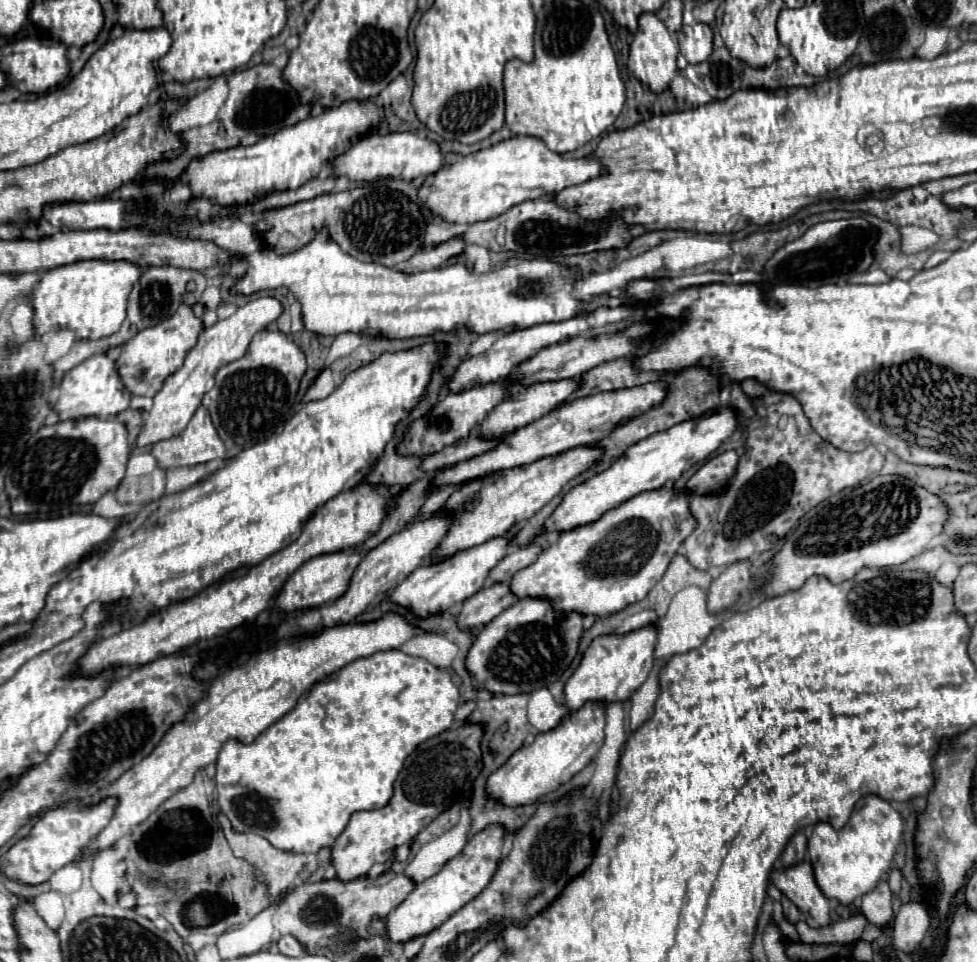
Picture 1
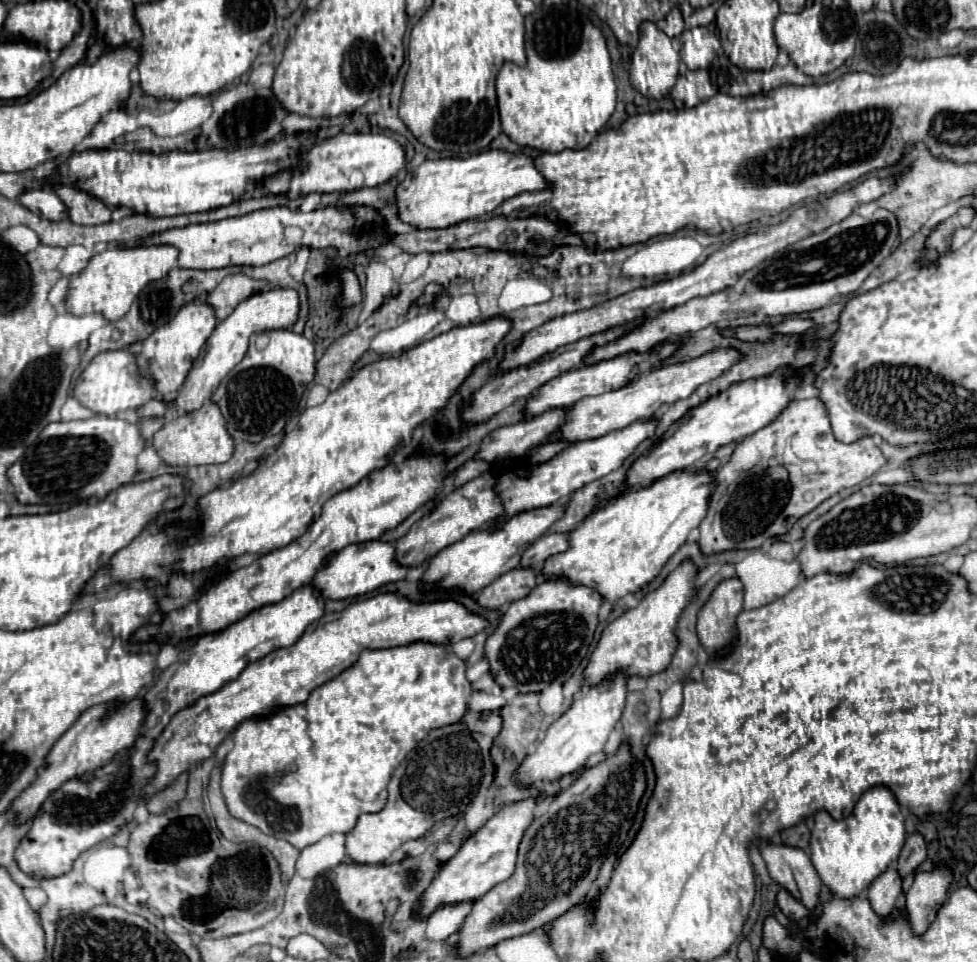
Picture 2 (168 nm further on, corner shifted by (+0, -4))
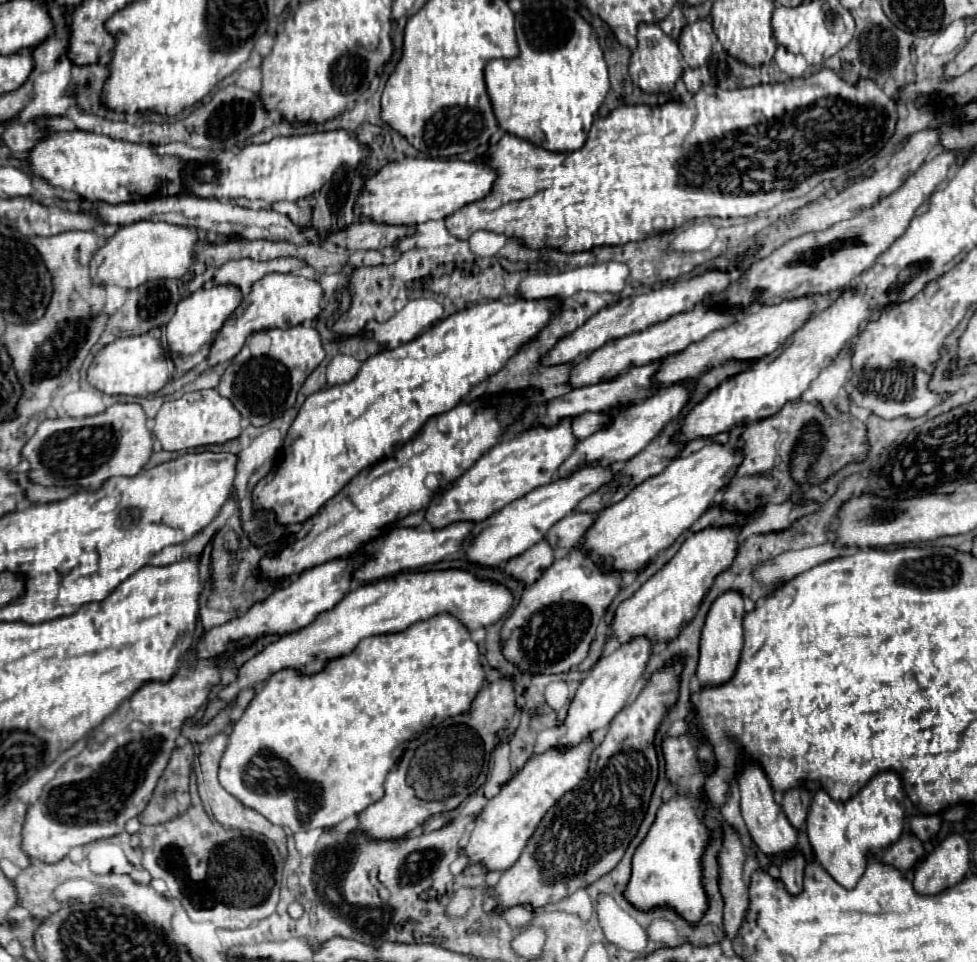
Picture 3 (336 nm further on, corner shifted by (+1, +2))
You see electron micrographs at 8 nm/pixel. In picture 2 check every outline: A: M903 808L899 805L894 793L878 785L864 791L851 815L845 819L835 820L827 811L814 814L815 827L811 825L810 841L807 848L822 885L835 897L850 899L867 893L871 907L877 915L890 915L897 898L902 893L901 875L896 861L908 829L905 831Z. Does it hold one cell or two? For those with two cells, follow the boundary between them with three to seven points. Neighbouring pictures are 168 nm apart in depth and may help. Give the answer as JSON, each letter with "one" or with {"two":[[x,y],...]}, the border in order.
{"A":{"two":[[895,864],[888,866],[867,887],[866,891]]}}

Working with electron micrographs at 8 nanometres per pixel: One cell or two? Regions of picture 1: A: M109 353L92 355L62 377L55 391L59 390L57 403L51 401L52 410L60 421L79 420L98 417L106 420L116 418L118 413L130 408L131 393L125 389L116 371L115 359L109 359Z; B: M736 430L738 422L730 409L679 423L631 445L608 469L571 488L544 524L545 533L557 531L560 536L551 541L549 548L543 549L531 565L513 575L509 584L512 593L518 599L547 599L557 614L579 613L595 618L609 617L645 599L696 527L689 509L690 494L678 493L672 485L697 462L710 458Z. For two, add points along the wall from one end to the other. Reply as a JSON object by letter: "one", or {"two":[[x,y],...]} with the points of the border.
{"A":"one","B":{"two":[[671,487],[661,486],[639,492],[607,510],[593,522],[561,533]]}}

